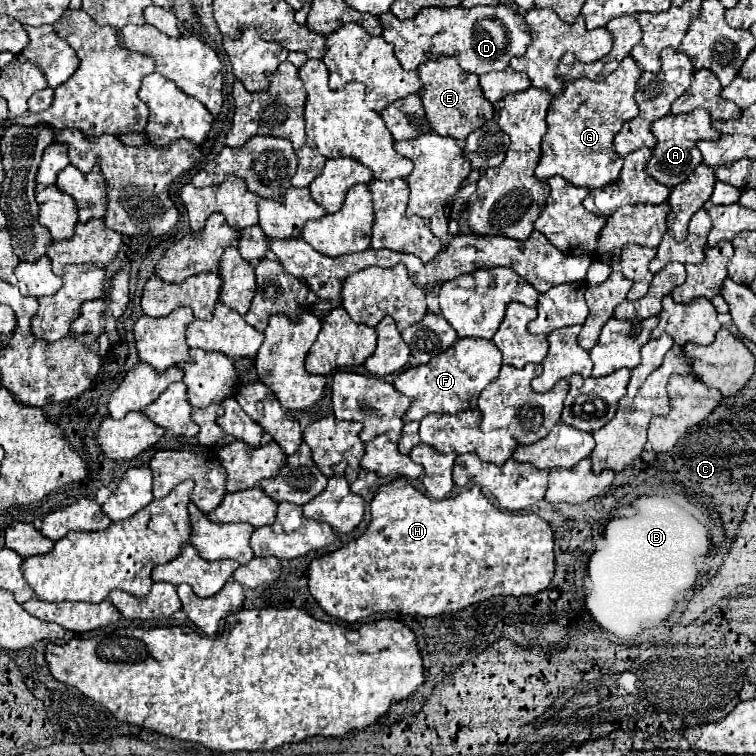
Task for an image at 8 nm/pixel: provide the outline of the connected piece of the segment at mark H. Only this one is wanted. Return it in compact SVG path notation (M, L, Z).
M397 478L377 490L367 530L339 550L311 560L307 578L311 596L329 616L357 622L377 612L439 616L493 596L531 596L551 584L553 560L553 532L537 514L503 512L479 488L469 488L453 498L433 500L415 490L405 478Z

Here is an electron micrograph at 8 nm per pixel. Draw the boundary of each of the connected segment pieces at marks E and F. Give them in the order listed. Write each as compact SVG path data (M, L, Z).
M441 56L441 58L425 60L417 68L417 74L423 82L423 88L417 94L423 102L425 116L427 116L431 130L435 130L439 136L451 136L455 140L465 140L471 130L475 130L475 128L483 126L483 122L491 120L493 106L491 106L491 102L487 102L483 98L483 92L479 90L477 74L465 72L455 62L455 58Z
M459 338L453 346L449 346L443 354L439 354L431 362L427 362L423 366L409 366L401 374L397 374L397 378L393 380L393 386L397 390L401 390L411 400L411 406L405 412L403 422L421 420L423 416L427 416L431 412L435 412L435 414L457 414L457 412L473 410L475 402L477 402L479 394L485 390L485 386L489 386L499 376L499 368L501 368L501 354L499 354L497 346L485 338Z

